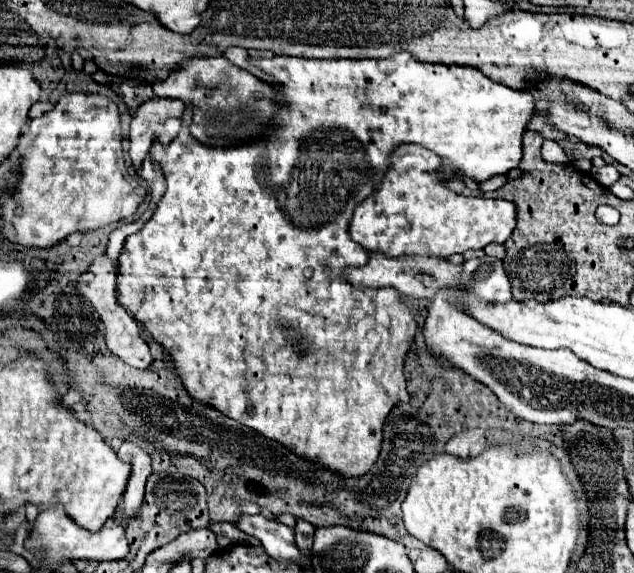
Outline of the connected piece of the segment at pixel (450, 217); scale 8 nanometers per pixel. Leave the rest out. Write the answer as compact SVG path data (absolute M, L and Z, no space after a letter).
M407 143L395 147L383 179L373 193L355 207L349 233L367 251L397 255L449 257L467 249L483 249L489 243L505 243L517 225L517 205L505 199L465 197L451 191L437 175L445 163L425 147Z

